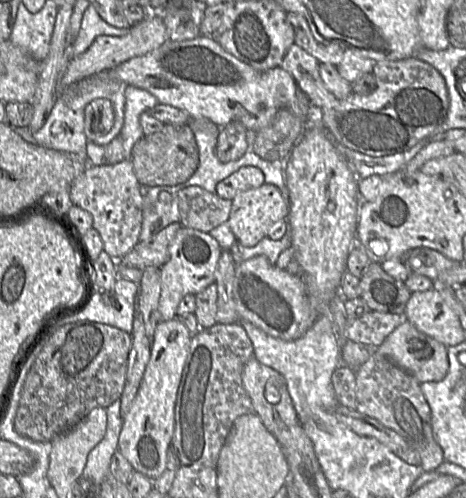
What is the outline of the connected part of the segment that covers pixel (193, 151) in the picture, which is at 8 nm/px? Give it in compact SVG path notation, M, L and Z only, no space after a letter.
M166 124L161 130L144 135L134 145L131 161L141 186L176 186L186 182L199 165L199 149L190 124Z

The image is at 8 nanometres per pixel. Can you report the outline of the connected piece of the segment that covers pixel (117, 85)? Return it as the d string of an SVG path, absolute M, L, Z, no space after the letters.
M105 74L95 75L77 82L68 88L63 88L60 95L56 98L54 105L46 118L43 126L31 133L28 127L15 128L16 132L27 142L54 149L58 151L71 152L86 157L88 139L84 133L84 109L87 104L97 98L106 98L111 101L114 109L114 124L106 136L98 138L92 142L100 146L107 146L110 141L117 137L124 124L125 110L125 88L127 84L109 77Z

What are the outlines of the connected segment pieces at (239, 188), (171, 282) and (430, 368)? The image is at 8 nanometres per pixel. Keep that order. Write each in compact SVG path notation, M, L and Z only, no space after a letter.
M253 166L243 167L219 182L215 194L223 199L232 200L237 195L255 190L265 184L263 172Z
M182 226L168 246L168 258L160 269L161 293L158 304L159 322L177 317L179 302L186 295L197 295L214 283L222 248L209 234Z
M404 320L378 347L378 354L411 373L420 383L441 381L449 370L448 347L434 338L418 331L409 321Z

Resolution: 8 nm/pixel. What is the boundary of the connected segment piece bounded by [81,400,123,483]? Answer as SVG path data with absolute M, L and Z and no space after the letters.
M120 401L106 408L107 429L104 438L90 451L81 478L101 482L108 478L111 459L117 451L119 436L123 426Z

